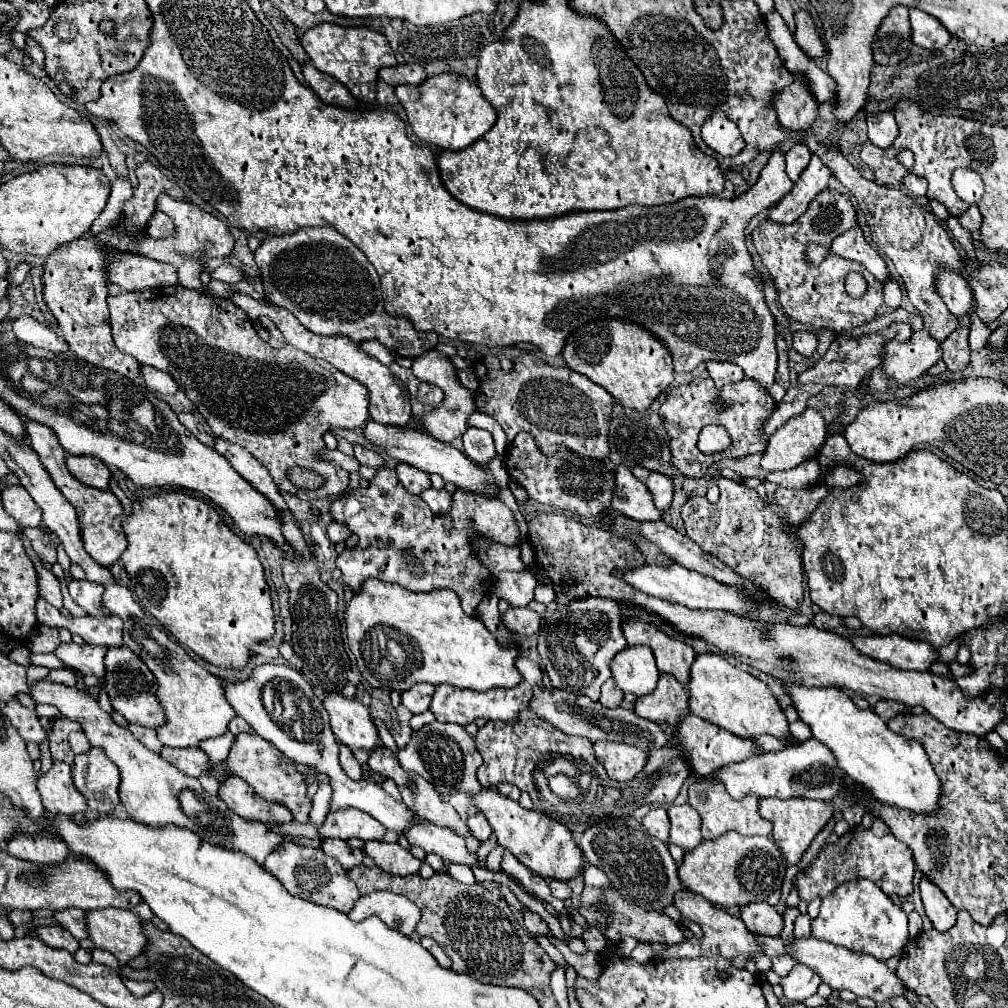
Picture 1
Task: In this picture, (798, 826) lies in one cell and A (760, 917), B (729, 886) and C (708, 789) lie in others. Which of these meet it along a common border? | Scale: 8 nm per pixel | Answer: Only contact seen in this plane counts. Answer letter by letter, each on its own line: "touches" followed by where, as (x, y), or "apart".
A: apart
B: touches (775, 843)
C: touches (764, 817)

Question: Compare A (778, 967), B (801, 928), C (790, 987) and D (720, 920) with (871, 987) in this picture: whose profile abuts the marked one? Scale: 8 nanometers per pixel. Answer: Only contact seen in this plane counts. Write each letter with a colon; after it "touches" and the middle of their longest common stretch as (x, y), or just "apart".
A: touches (786, 954)
B: touches (803, 938)
C: touches (812, 970)
D: touches (760, 944)

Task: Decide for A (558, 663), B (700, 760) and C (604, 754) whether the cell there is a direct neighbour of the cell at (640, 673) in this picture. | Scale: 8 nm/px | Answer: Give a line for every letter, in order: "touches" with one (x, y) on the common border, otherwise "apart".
A: touches (612, 659)
B: apart
C: apart

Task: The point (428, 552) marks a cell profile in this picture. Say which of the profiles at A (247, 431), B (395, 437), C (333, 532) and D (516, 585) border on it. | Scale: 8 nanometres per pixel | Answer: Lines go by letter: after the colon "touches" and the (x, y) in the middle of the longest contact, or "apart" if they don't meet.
A: touches (340, 495)
B: touches (476, 494)
C: touches (343, 523)
D: touches (493, 582)

